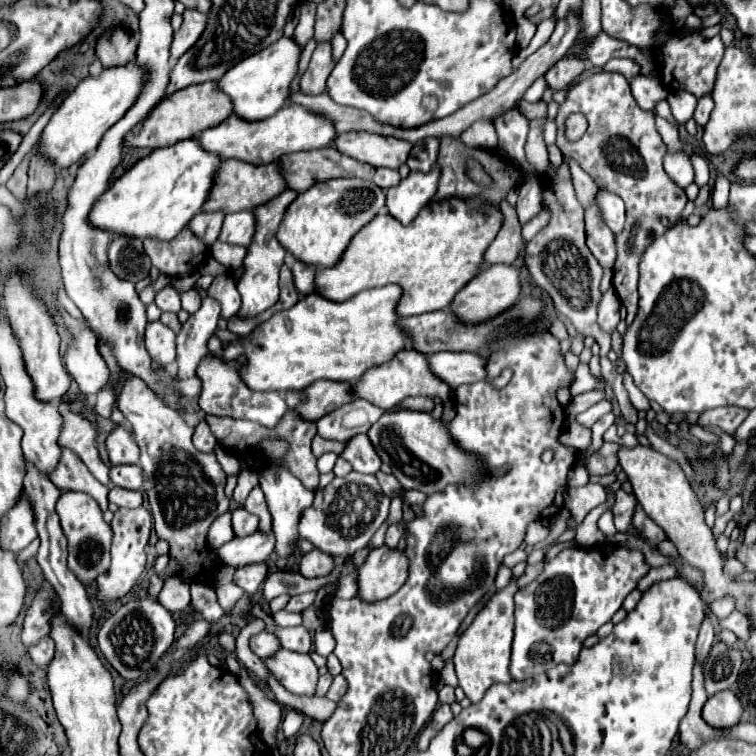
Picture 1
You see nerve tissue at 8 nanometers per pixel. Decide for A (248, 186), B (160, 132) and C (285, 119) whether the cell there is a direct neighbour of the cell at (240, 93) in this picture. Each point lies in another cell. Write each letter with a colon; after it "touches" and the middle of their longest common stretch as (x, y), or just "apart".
A: apart
B: touches (225, 96)
C: touches (260, 118)

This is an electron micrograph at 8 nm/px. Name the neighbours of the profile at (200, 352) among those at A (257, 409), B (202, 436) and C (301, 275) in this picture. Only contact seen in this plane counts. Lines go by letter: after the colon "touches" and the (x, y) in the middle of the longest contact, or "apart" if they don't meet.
A: touches (199, 364)
B: apart
C: apart

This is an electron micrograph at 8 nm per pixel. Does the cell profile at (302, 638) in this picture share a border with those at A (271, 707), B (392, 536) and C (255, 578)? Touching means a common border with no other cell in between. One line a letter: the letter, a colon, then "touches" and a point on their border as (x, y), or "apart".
A: apart
B: apart
C: apart

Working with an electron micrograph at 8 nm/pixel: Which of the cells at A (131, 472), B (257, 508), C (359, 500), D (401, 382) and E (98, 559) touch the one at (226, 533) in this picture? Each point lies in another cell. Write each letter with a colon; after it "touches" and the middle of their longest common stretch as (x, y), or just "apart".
A: apart
B: apart
C: apart
D: apart
E: apart

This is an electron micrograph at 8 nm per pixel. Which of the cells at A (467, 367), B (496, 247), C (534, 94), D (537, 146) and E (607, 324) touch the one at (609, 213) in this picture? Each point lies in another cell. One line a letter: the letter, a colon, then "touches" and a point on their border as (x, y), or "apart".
A: apart
B: apart
C: apart
D: apart
E: apart

